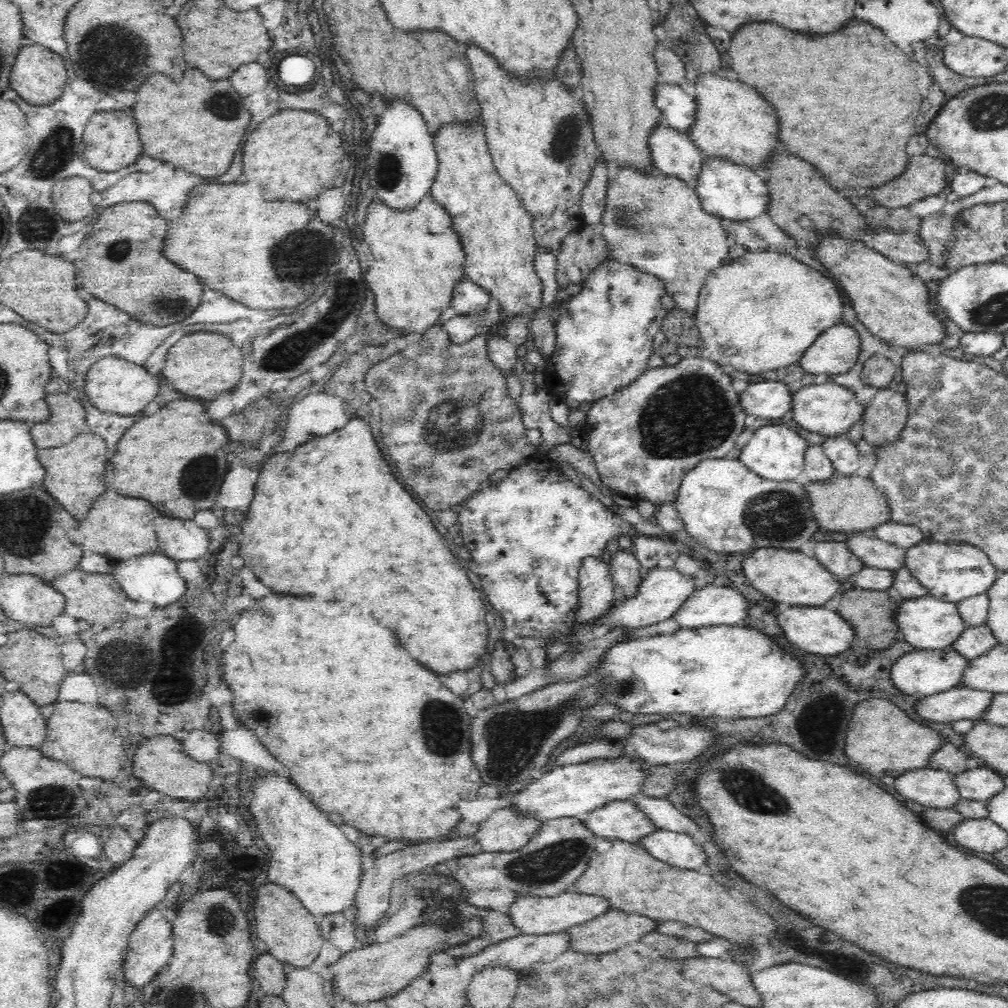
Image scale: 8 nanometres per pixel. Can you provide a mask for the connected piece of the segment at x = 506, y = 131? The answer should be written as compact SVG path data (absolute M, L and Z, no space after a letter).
M468 44L468 60L470 60L470 70L472 70L474 78L476 78L476 82L474 82L476 86L474 86L474 90L476 90L476 98L480 100L480 106L482 106L482 116L484 116L484 120L481 120L481 122L484 126L484 133L489 151L493 158L493 163L495 164L499 175L505 180L506 184L514 188L514 192L518 194L522 206L524 206L524 209L526 209L528 214L531 215L531 224L537 248L544 251L550 251L552 255L557 256L560 252L563 238L568 233L575 231L580 226L584 225L582 222L583 218L581 218L581 194L584 188L588 186L590 175L594 172L597 167L597 162L600 159L600 151L598 151L596 144L594 144L592 125L590 125L588 113L586 113L586 109L584 109L584 103L582 100L574 98L574 96L566 90L566 86L564 86L562 82L552 80L552 78L550 78L546 84L544 84L544 82L538 82L538 84L520 84L520 81L516 80L516 78L512 78L508 72L500 70L500 66L496 64L496 60L492 60L492 56L490 56L488 52L476 48L474 44Z

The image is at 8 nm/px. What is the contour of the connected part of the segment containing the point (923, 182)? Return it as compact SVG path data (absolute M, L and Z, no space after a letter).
M922 154L912 156L900 178L874 188L870 196L888 208L908 207L927 196L938 195L950 181L947 163L940 157Z

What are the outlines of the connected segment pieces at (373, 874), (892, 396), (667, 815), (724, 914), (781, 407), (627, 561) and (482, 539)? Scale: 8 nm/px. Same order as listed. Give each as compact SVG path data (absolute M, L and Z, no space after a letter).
M461 836L460 838L448 840L448 842L430 841L419 845L408 845L386 856L377 858L371 869L364 876L361 876L361 884L355 895L354 903L357 911L355 915L350 915L350 919L355 926L362 926L364 930L373 929L375 931L378 928L375 925L382 918L382 914L386 913L390 907L391 887L394 886L397 879L409 873L415 874L417 871L422 871L428 867L435 867L450 859L476 855L478 852L480 852L480 846L475 837Z
M880 389L864 412L866 442L877 449L900 439L908 423L909 406L904 393Z
M638 793L629 798L650 817L650 820L662 830L670 830L679 833L688 833L696 838L697 842L703 839L700 826L692 822L688 816L679 812L666 798L656 798L644 793Z
M614 839L610 849L596 854L583 876L574 884L576 893L608 899L612 909L624 913L648 916L659 922L676 921L700 927L716 937L737 943L742 949L753 950L750 944L754 932L772 936L774 920L760 908L746 908L732 898L729 888L720 886L710 874L677 868L652 856L639 842Z
M782 380L750 382L740 394L740 405L746 415L763 420L779 420L794 410L794 393Z
M619 548L608 565L614 587L618 586L624 592L621 602L639 594L643 583L638 571L640 570L640 561L636 560L632 552Z
M520 467L510 470L507 478L491 484L488 488L476 490L468 499L467 503L459 511L459 520L461 526L461 536L466 550L470 552L470 566L472 570L480 577L481 586L486 592L488 601L501 614L505 626L513 630L517 636L532 636L548 640L552 636L552 630L558 630L559 634L564 634L567 627L566 620L572 616L572 610L576 607L578 600L578 580L579 570L582 561L588 557L601 558L606 550L606 544L610 540L618 539L620 534L628 534L632 528L630 522L622 520L620 516L610 507L605 506L600 500L588 494L584 488L576 486L572 479L566 480L564 474L550 472L550 474L528 474L520 472Z

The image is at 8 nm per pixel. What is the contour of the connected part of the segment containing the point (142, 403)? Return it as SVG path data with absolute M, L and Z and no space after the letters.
M104 357L89 368L84 386L85 395L98 410L120 416L134 416L142 412L158 394L160 380L150 376L141 365L118 357Z

